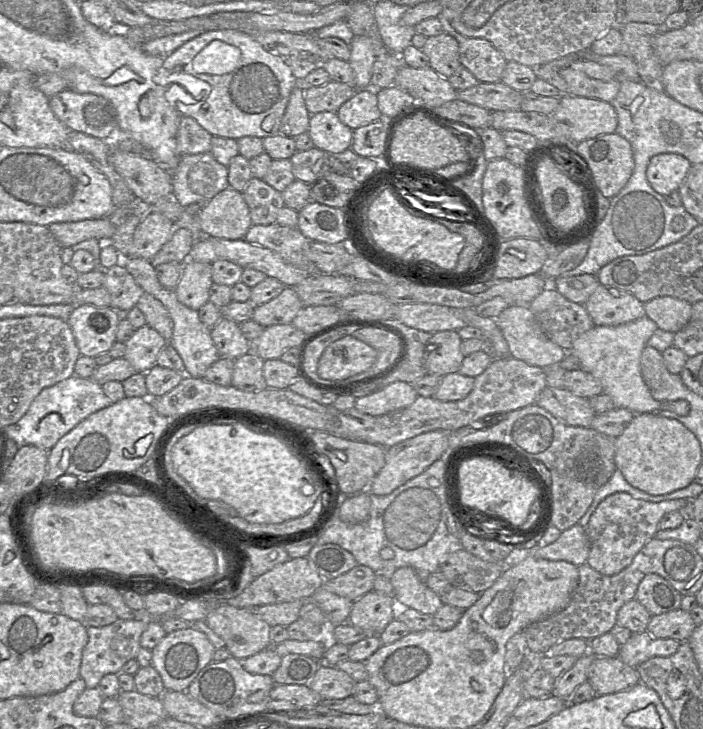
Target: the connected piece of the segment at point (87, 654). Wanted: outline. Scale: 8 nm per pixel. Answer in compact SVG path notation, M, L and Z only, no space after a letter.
M117 619L114 623L103 627L87 627L88 643L82 652L79 671L86 688L96 688L103 676L118 675L126 662L136 659L141 648L141 635L147 629L148 624L141 620Z

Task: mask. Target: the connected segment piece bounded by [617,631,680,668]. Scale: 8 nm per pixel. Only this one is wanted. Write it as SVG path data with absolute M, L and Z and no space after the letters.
M647 631L633 633L627 642L620 646L618 657L632 668L657 656L670 656L676 653L680 642L670 638L655 638Z

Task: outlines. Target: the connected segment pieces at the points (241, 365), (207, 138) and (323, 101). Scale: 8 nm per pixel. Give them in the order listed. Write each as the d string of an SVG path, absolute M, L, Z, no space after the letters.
M249 352L234 361L231 386L243 391L261 391L267 388L263 375L265 360Z
M182 116L176 134L177 150L181 155L207 153L211 150L212 135L195 119Z
M329 81L321 86L305 86L304 99L310 114L323 111L336 112L342 104L348 101L355 93L354 86Z

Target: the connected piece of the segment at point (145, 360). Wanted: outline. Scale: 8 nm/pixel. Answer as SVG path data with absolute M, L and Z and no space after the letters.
M148 325L136 329L125 342L124 358L133 366L137 373L146 373L154 365L158 355L168 342Z

